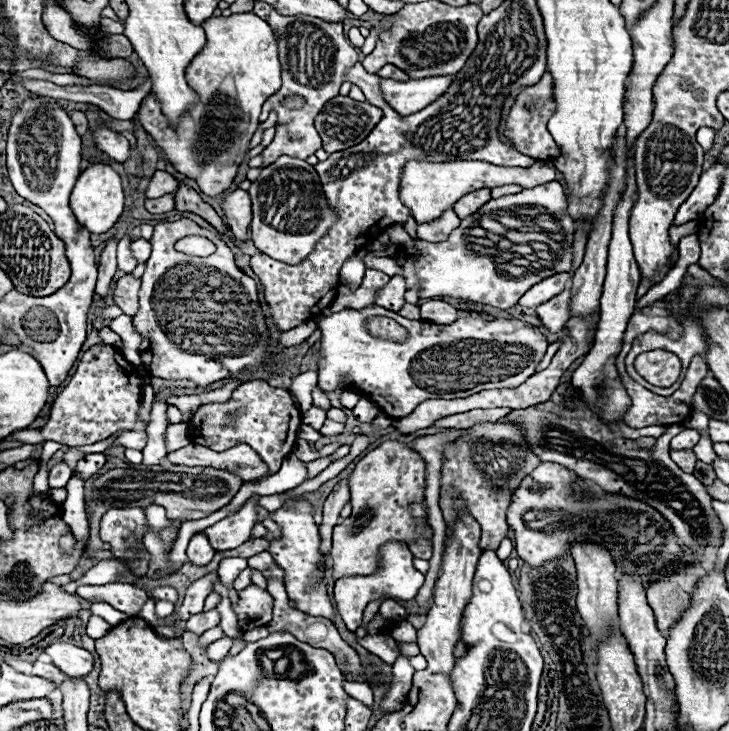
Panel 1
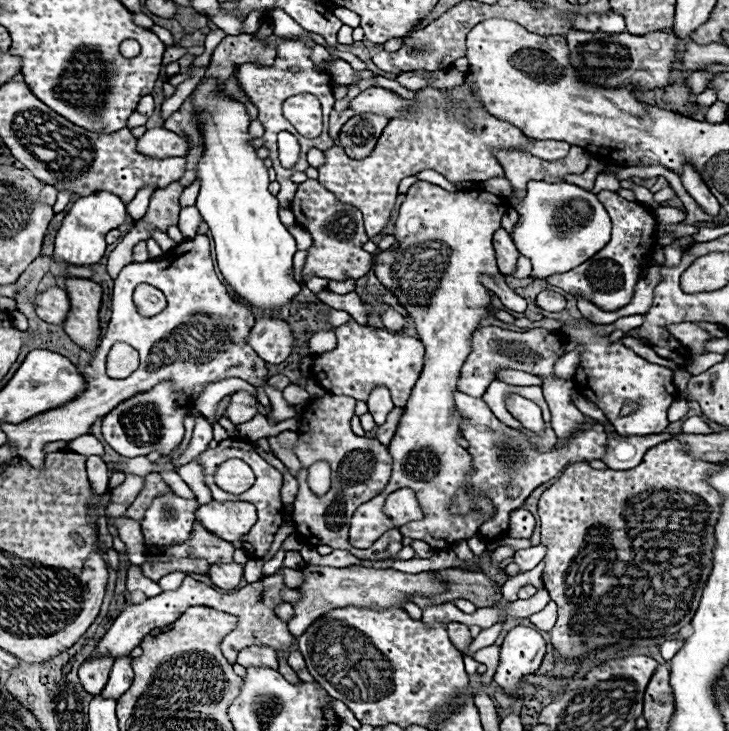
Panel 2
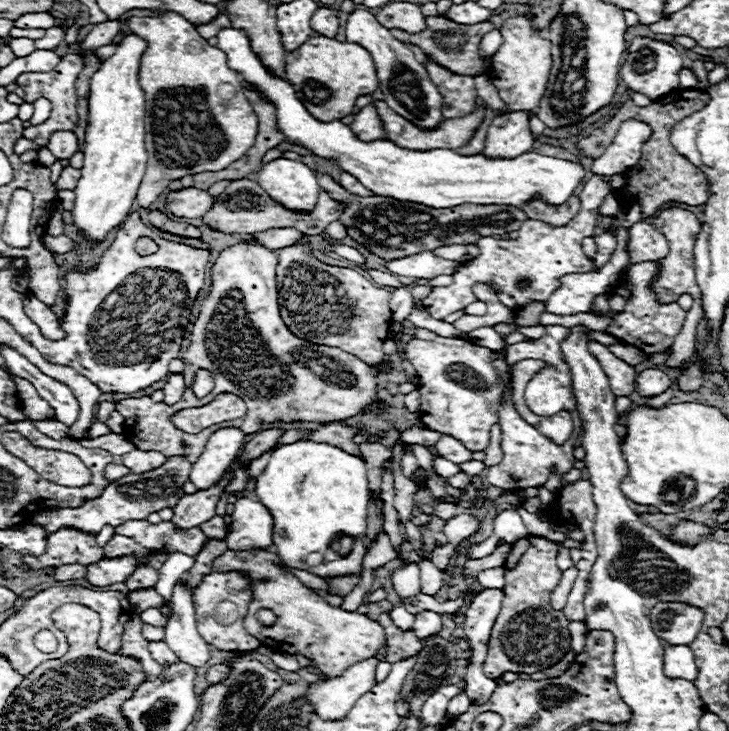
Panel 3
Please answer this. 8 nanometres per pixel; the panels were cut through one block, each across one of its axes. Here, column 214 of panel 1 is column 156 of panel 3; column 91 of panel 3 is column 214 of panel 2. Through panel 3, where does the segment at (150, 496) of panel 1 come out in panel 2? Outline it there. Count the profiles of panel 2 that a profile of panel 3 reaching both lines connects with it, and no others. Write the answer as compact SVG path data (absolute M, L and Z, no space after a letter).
M210 502L196 510L196 520L200 520L206 530L216 534L226 542L240 542L250 526L256 522L256 508L250 502Z

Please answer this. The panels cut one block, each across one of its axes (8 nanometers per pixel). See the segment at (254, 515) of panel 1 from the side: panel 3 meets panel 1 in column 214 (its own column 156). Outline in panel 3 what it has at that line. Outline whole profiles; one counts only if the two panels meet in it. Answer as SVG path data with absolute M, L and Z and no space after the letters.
M124 522L124 526L115 528L116 534L128 536L136 540L140 546L150 550L166 548L166 552L182 552L188 556L194 556L200 552L200 548L206 542L206 536L200 528L188 528L178 530L172 522Z

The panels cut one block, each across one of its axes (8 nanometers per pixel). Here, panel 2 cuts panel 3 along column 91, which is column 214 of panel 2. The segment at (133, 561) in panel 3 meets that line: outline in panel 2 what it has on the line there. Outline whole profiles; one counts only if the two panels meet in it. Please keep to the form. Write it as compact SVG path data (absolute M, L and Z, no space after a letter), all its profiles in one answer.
M230 562L230 564L212 564L208 576L212 578L212 582L224 590L234 590L238 588L240 580L244 578L244 566L238 562Z

